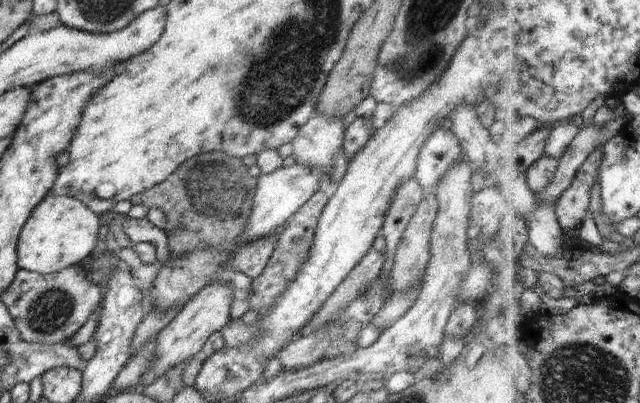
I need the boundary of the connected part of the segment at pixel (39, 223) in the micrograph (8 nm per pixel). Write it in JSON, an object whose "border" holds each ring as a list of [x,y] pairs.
{"border":[[[46,194],[20,232],[17,243],[18,267],[46,275],[89,259],[92,249],[100,240],[98,231],[102,223],[102,218],[76,198]]]}

